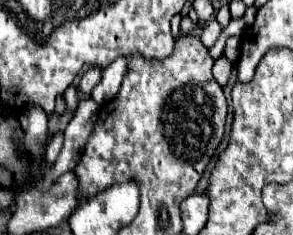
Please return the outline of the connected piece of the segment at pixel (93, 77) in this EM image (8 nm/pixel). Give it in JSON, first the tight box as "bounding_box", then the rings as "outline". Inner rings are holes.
{"bounding_box":[78,68,102,94],"outline":[[[92,68],[92,70],[88,70],[82,78],[80,78],[80,84],[78,84],[78,90],[82,92],[82,94],[90,94],[92,92],[92,88],[100,82],[100,76],[102,76],[102,68]]]}

